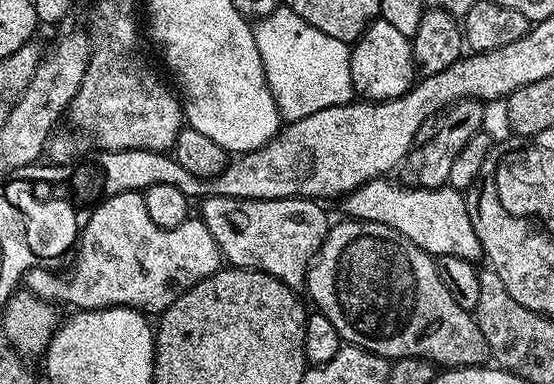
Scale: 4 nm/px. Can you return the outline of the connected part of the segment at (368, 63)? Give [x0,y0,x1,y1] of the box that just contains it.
[351,17,414,102]

